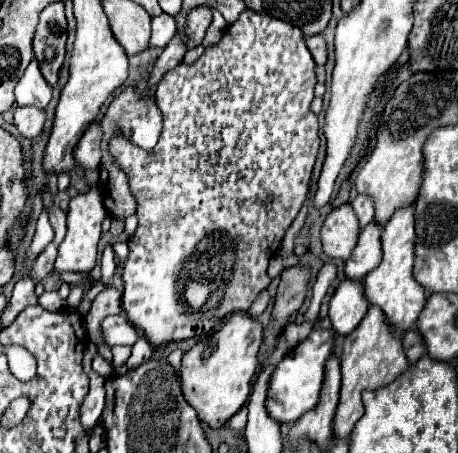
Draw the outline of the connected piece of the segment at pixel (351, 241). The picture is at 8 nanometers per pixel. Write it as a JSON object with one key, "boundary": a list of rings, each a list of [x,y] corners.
{"boundary":[[[343,204],[327,214],[321,230],[321,240],[323,252],[329,258],[347,260],[353,248],[357,246],[357,238],[359,238],[359,222],[351,204]]]}

